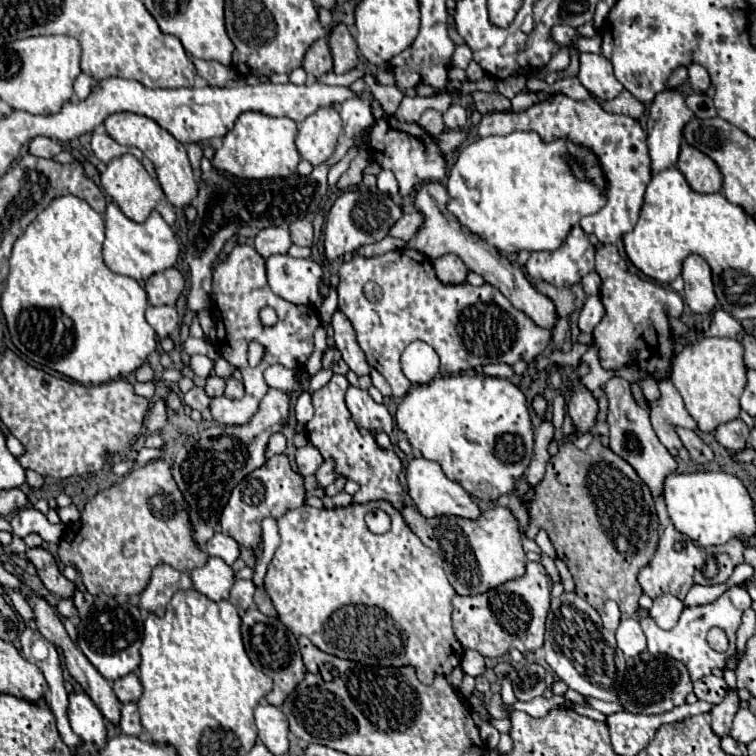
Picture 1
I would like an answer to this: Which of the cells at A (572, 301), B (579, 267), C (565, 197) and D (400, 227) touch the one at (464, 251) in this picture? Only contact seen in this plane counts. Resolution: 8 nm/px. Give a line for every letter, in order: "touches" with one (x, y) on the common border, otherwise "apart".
A: touches (546, 298)
B: touches (527, 276)
C: touches (466, 227)
D: touches (418, 225)

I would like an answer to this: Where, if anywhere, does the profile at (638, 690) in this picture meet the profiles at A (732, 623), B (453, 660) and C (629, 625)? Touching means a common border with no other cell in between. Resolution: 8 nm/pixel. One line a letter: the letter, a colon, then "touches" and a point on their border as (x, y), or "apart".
A: touches (675, 659)
B: apart
C: touches (637, 654)

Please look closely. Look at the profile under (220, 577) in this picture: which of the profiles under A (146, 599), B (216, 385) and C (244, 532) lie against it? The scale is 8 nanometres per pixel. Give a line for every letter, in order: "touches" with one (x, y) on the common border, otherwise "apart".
A: touches (191, 579)
B: apart
C: apart

